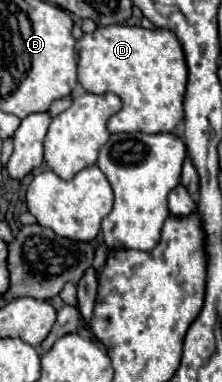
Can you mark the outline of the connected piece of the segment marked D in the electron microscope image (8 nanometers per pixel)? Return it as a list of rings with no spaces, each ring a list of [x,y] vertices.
[[[108,25],[84,35],[76,49],[80,53],[78,83],[90,93],[116,93],[124,103],[108,121],[110,133],[172,133],[182,121],[188,67],[174,31]]]

